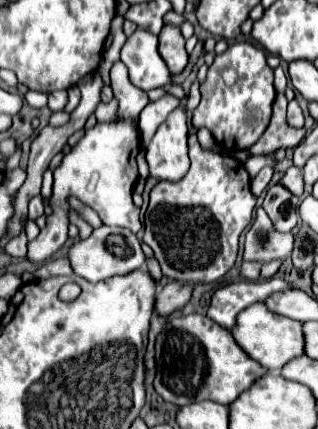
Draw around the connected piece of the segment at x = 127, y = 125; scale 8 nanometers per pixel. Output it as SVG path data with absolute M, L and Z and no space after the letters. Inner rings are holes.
M116 61L110 69L110 87L118 98L118 119L110 123L96 123L84 131L84 137L64 155L62 163L54 169L54 193L50 197L52 213L46 217L46 227L28 243L28 259L34 263L52 257L68 239L68 199L76 197L92 207L104 225L126 227L132 233L140 231L140 209L132 203L132 189L138 179L134 157L140 151L138 120L140 112L148 105L146 91L134 87L126 75L126 65Z

